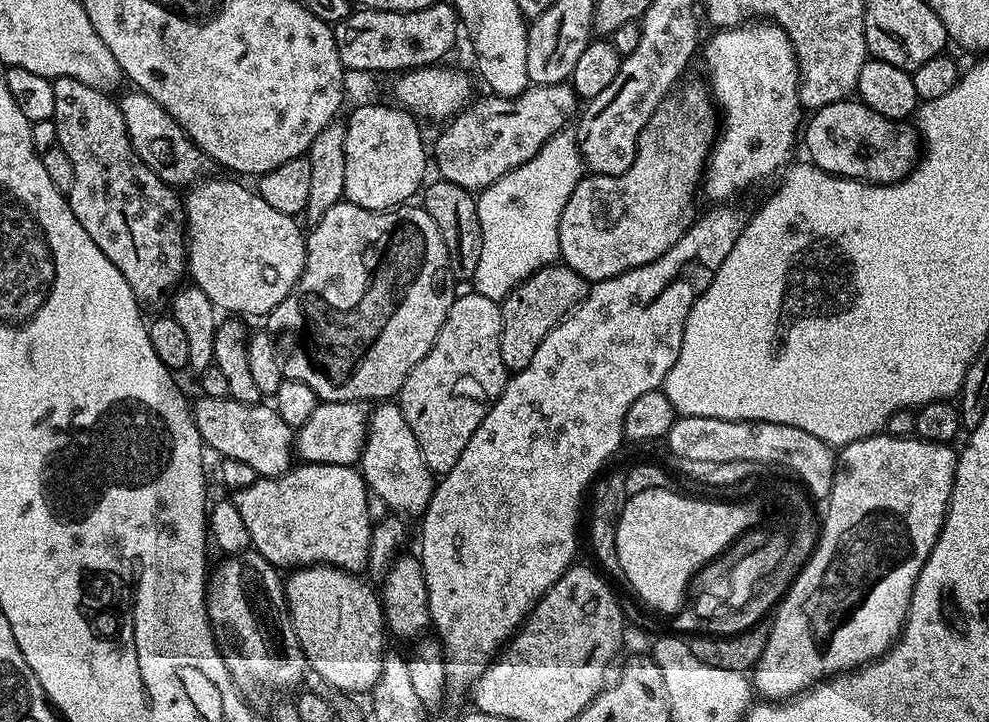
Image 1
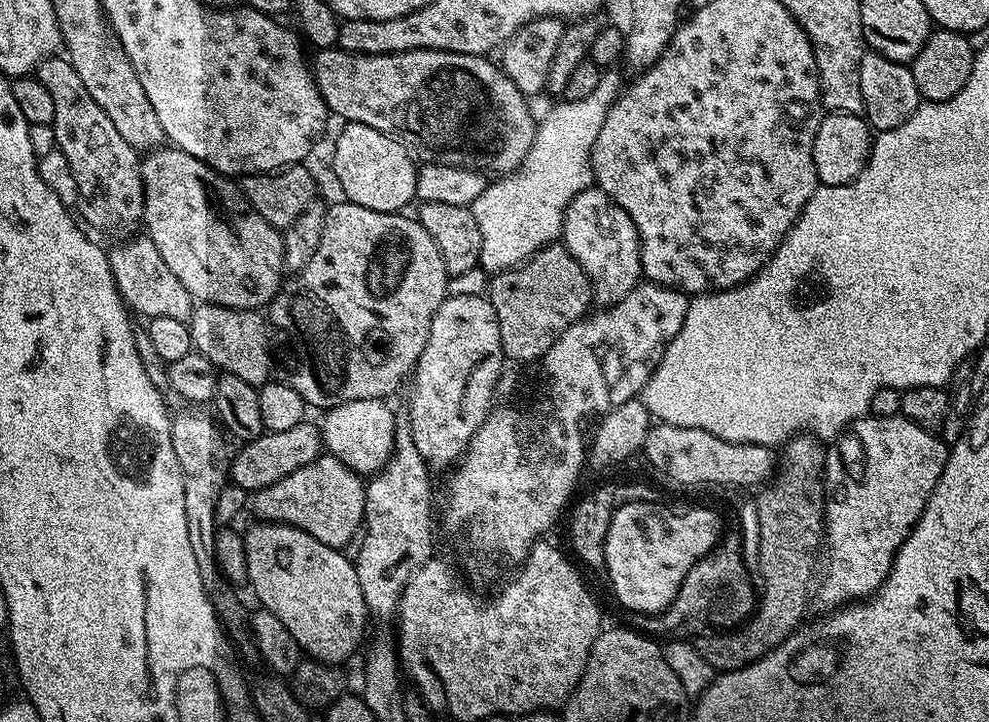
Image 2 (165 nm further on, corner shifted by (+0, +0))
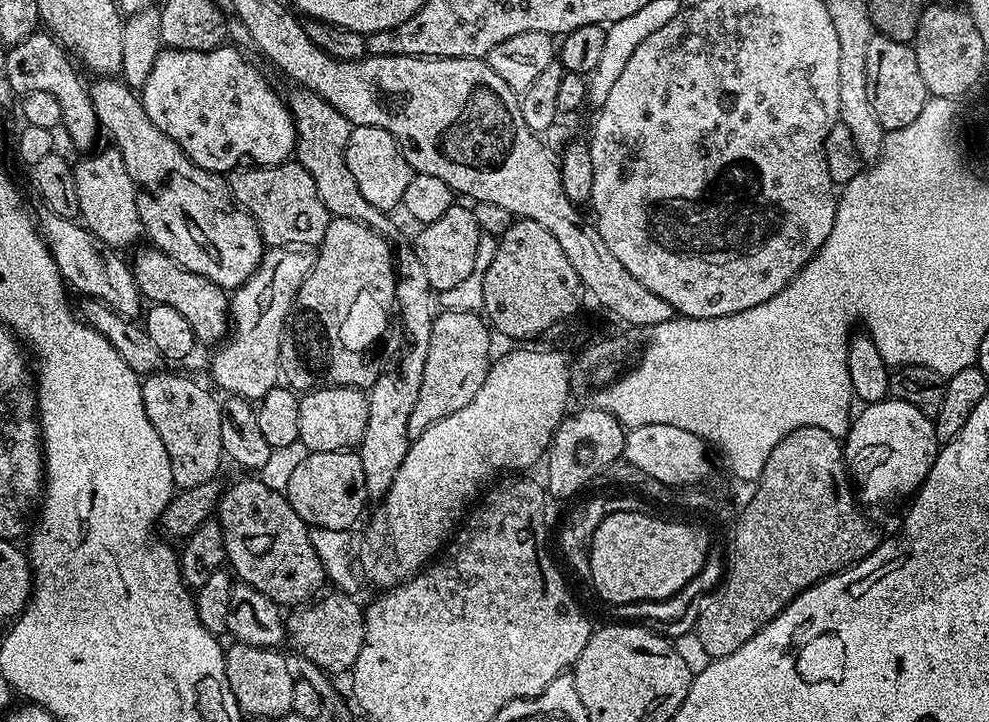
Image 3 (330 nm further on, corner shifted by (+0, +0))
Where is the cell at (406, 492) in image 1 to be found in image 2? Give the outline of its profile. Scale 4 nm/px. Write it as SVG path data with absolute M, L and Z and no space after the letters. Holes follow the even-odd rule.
M366 398L349 404L339 404L323 413L324 421L319 421L320 439L327 455L338 458L361 478L371 478L384 467L392 457L396 441L397 413L392 412L387 399Z

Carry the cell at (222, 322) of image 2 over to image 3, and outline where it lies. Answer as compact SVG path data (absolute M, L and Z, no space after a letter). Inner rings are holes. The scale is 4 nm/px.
M141 247L139 249L141 252L130 260L141 297L152 304L174 306L174 310L178 310L178 314L184 315L186 322L190 322L190 330L194 330L196 339L201 345L219 345L230 331L229 293L214 282L210 282L210 278L202 278L202 274L186 270L157 248L144 247Z

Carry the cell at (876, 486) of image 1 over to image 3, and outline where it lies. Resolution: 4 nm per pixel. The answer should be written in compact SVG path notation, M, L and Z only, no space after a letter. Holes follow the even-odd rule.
M894 399L880 400L877 404L866 404L855 413L846 439L843 441L844 462L859 503L864 506L876 504L879 500L896 500L899 496L911 497L920 483L930 474L940 453L942 441L936 436L933 417L922 414L910 402Z

